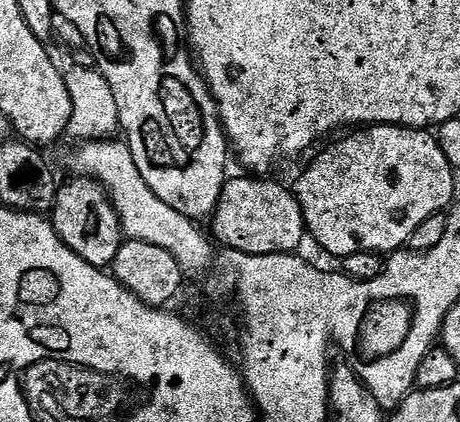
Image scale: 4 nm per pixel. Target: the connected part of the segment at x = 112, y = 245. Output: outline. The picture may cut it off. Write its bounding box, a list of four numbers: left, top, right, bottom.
[53,176,125,268]

